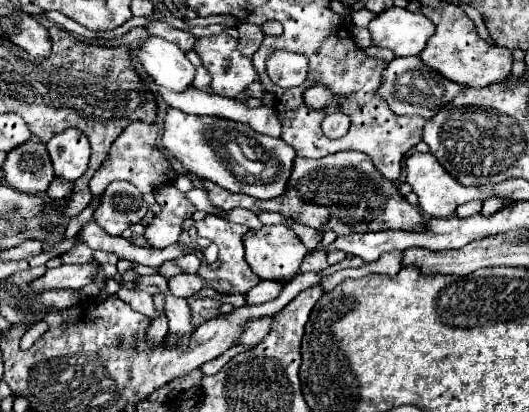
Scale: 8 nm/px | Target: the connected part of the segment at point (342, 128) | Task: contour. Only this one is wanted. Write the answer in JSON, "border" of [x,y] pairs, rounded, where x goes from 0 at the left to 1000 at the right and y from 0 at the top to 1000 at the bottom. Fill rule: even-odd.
{"border":[[[633,272],[611,291],[611,320],[618,335],[645,335],[652,330],[656,316],[660,316],[660,286],[652,277]]]}

